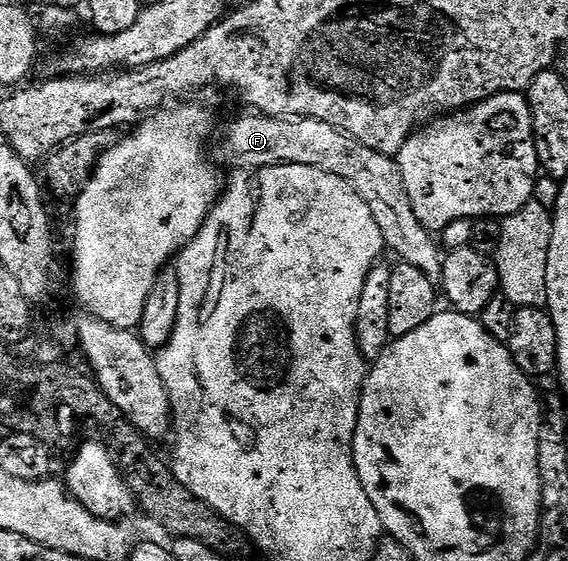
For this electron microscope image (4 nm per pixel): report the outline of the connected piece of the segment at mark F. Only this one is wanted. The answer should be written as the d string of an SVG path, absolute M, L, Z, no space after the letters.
M249 115L253 117L237 117L219 136L212 142L211 145L211 160L214 165L233 169L229 171L256 171L263 167L275 167L276 165L302 165L303 167L319 167L319 171L327 171L327 175L335 175L339 179L343 179L343 183L347 183L355 191L355 195L359 195L359 199L363 199L363 203L367 203L367 211L371 211L371 215L375 218L375 224L379 227L379 231L383 235L383 243L386 250L391 254L394 253L398 258L396 259L400 264L410 265L415 267L427 277L427 279L434 283L441 280L441 262L443 260L442 254L437 254L439 250L438 242L435 240L434 234L423 227L423 223L419 223L419 219L415 219L415 211L411 207L411 199L407 199L407 187L403 187L403 175L399 171L396 160L387 155L383 155L379 151L371 151L371 147L363 147L363 143L359 143L351 135L347 135L343 131L339 131L335 127L331 127L331 123L323 123L319 119L303 119L298 117L294 120L288 121L282 117L262 117L260 115Z

